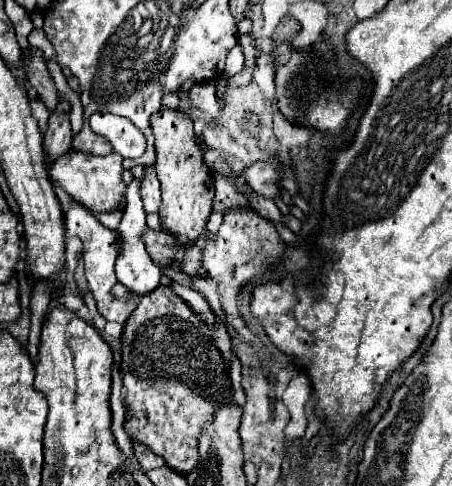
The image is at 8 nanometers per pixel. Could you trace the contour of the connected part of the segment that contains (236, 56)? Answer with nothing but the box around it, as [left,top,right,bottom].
[226,45,244,77]

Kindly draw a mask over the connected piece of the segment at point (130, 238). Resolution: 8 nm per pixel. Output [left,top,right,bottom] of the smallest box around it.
[116,170,162,295]

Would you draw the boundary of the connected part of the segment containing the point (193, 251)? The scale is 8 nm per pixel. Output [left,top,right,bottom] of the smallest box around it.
[180,244,202,275]

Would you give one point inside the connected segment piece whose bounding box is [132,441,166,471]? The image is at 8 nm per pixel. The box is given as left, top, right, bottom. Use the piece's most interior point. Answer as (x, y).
(148, 460)

